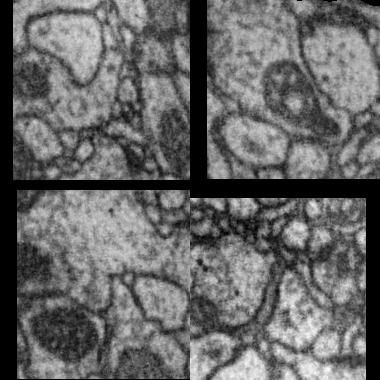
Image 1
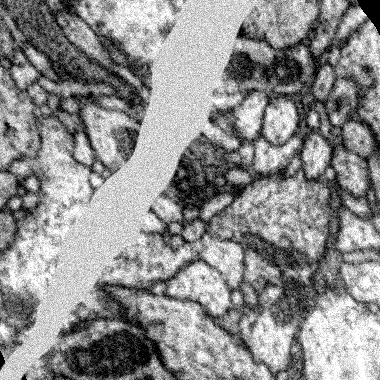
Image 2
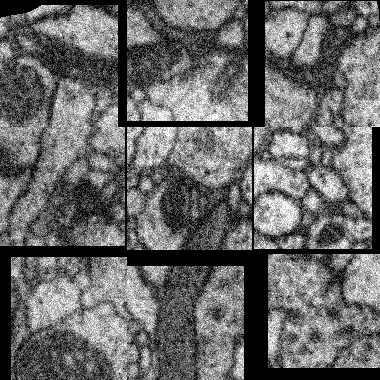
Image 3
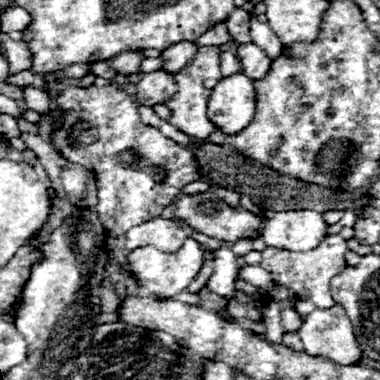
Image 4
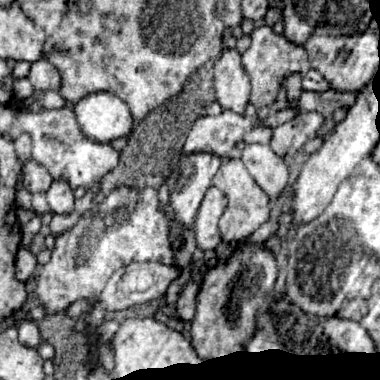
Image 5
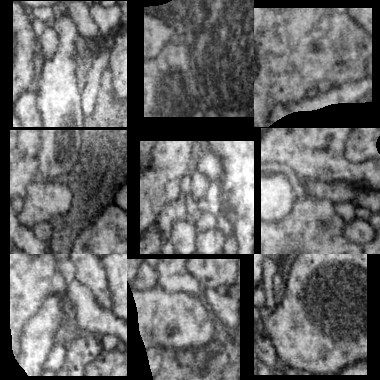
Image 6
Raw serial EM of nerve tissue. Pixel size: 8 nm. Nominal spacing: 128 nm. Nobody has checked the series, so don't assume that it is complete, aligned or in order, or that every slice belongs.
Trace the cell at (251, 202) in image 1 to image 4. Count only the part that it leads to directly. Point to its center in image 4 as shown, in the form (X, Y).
(194, 81)

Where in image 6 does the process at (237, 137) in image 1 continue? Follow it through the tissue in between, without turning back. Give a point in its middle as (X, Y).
(361, 231)

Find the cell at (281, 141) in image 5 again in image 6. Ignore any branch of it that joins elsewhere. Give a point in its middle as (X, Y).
(173, 275)

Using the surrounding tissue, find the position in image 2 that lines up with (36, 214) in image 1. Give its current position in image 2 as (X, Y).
(16, 252)

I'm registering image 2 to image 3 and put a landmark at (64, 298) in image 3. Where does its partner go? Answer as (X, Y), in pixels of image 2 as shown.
(2, 179)

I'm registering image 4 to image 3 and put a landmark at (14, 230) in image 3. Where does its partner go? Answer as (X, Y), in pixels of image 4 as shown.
(263, 364)

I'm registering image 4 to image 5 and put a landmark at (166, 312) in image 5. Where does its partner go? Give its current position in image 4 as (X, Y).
(54, 218)

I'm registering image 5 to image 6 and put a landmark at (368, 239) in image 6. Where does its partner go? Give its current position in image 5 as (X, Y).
(28, 57)

